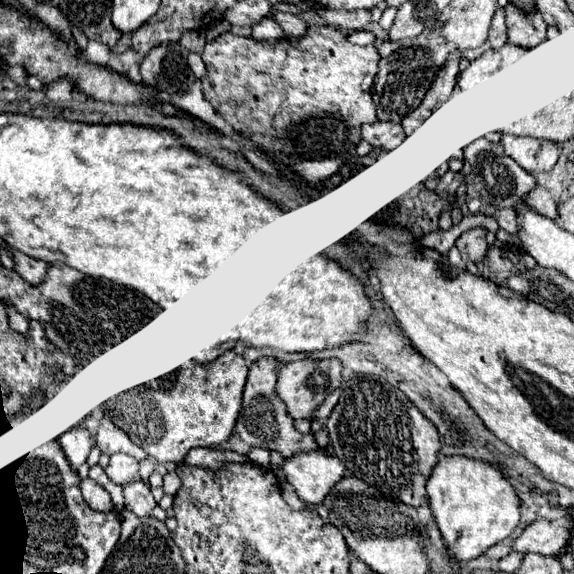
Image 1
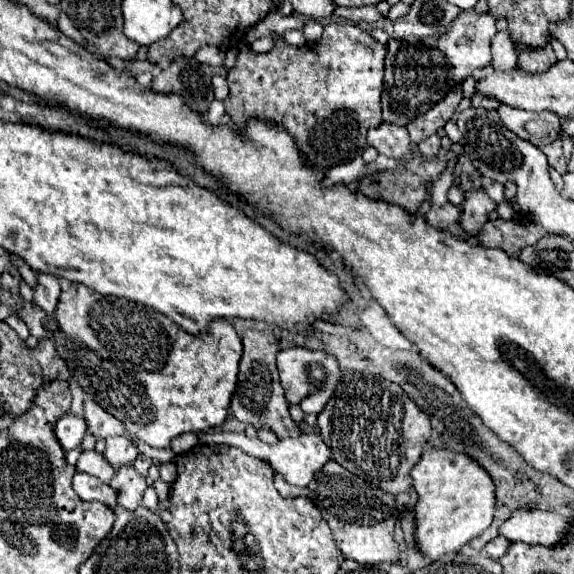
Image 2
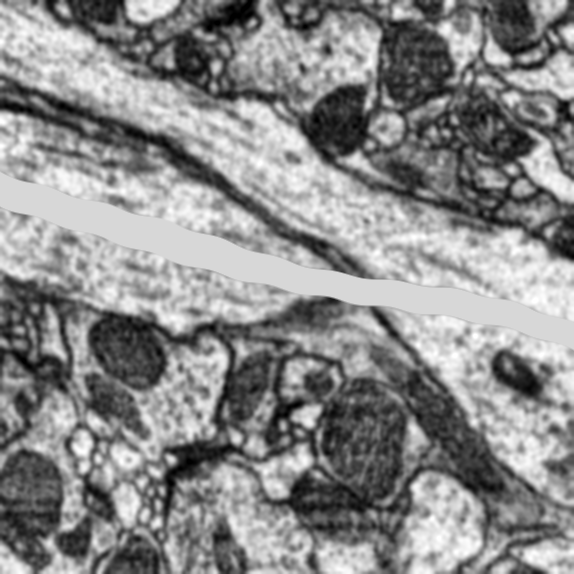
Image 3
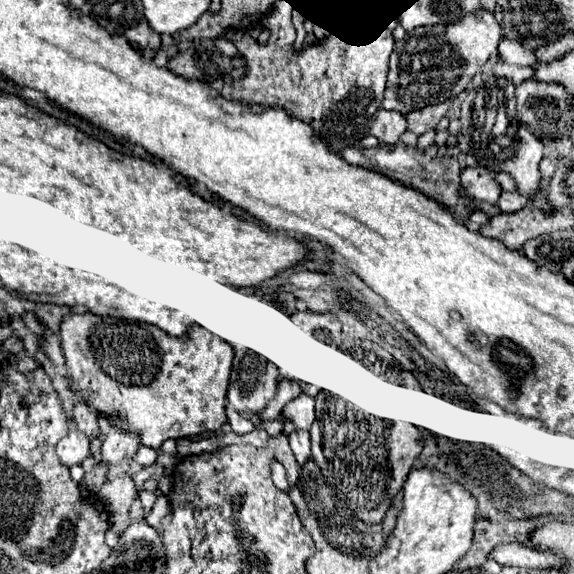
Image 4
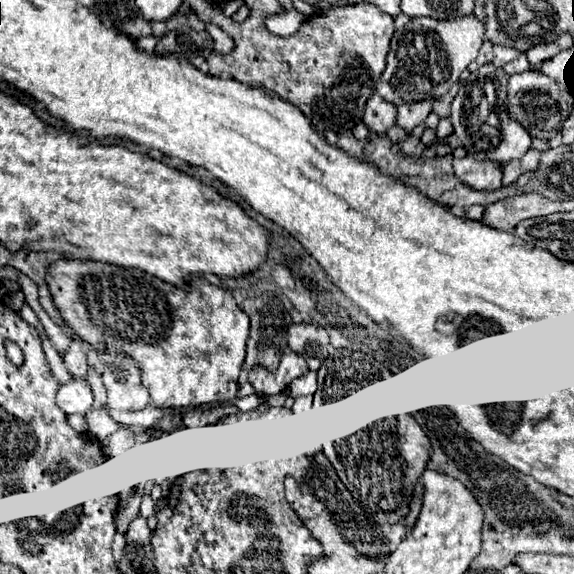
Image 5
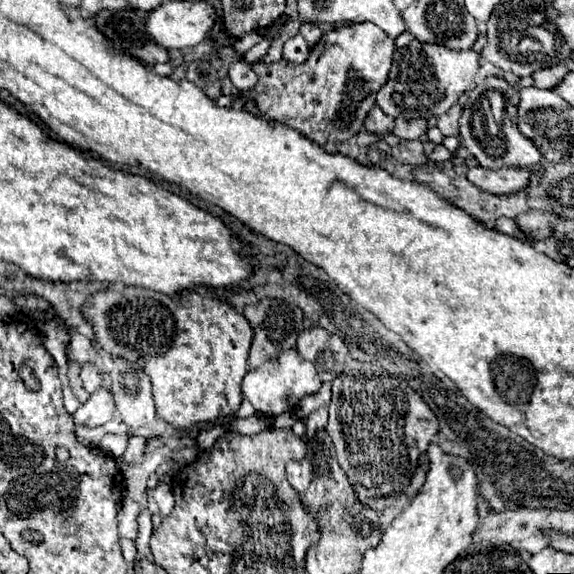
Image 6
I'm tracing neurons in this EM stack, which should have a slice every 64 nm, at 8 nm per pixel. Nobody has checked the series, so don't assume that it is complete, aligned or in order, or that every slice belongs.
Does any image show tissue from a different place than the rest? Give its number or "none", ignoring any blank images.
none

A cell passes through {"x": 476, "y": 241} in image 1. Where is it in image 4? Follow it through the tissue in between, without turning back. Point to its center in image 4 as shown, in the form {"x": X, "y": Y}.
{"x": 479, "y": 184}

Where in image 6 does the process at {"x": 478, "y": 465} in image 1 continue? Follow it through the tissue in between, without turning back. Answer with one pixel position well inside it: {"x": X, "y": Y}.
{"x": 435, "y": 527}

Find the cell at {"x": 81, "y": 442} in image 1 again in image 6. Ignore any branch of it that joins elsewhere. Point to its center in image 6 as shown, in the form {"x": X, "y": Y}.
{"x": 101, "y": 408}

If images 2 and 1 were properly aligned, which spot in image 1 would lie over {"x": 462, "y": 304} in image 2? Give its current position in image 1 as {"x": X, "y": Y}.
{"x": 461, "y": 321}

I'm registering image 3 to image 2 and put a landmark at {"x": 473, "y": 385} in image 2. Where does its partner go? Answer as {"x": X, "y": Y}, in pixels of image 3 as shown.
{"x": 475, "y": 402}

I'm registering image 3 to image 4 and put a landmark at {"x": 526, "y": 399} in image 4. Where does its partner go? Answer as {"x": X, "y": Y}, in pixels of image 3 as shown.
{"x": 517, "y": 424}

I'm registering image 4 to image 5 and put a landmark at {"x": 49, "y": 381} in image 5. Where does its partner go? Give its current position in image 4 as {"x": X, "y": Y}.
{"x": 55, "y": 428}

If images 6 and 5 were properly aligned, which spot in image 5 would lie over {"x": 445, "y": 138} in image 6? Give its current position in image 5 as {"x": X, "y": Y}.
{"x": 439, "y": 124}

